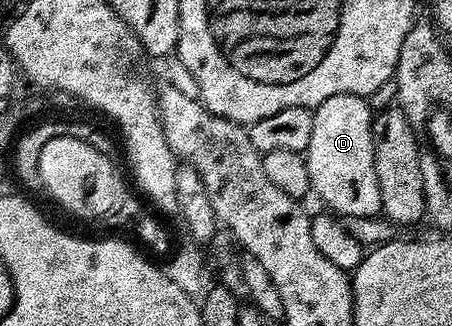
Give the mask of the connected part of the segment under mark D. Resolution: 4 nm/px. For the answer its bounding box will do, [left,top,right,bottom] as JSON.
[306,94,382,217]

